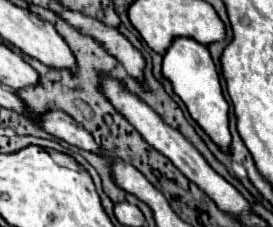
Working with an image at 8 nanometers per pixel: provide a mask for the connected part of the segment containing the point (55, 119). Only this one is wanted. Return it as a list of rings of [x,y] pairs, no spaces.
[[[50,110],[44,113],[44,117],[40,117],[40,121],[36,121],[34,117],[34,123],[38,127],[42,127],[46,133],[50,133],[52,137],[58,137],[58,139],[64,139],[68,145],[76,145],[80,149],[88,149],[88,151],[98,151],[98,145],[94,143],[92,135],[88,131],[84,131],[84,127],[80,127],[76,121],[72,121],[72,117],[68,117],[68,113],[60,110]]]

